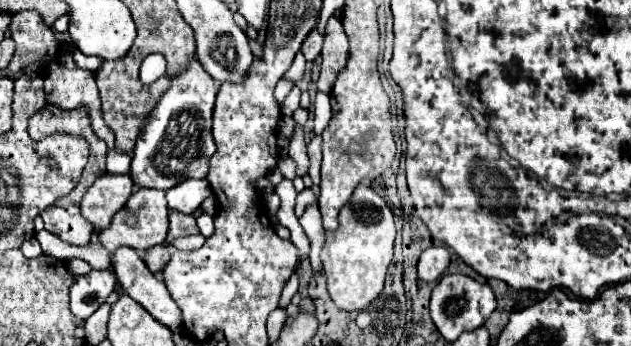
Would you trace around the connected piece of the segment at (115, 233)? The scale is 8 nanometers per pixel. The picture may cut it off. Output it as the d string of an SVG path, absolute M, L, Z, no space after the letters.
M138 187L130 195L126 205L114 215L110 227L98 235L98 239L108 249L108 253L114 253L120 247L132 247L136 251L146 251L154 245L164 243L166 233L168 233L168 205L166 205L164 191Z

